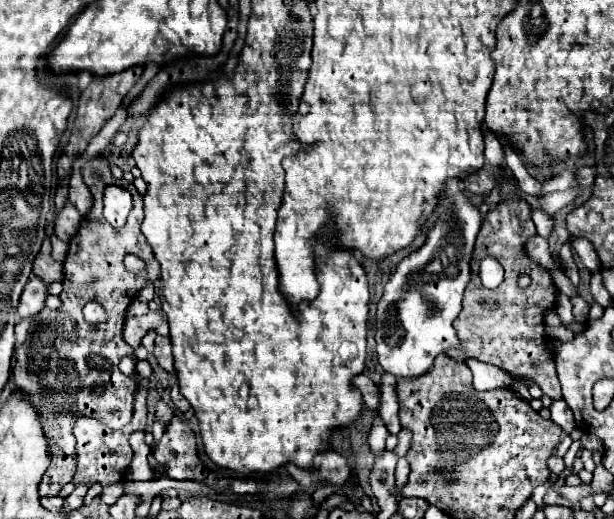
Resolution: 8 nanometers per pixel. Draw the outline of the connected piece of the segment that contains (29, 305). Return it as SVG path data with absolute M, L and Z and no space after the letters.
M33 277L29 279L21 301L19 301L19 315L23 319L33 319L45 309L45 299L47 299L47 287L41 279Z

